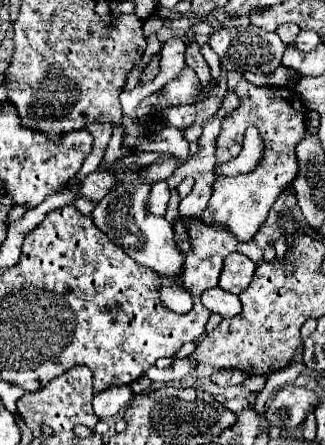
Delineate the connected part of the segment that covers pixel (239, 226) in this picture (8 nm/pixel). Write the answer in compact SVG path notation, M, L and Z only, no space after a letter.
M229 72L227 84L229 90L241 96L241 106L223 120L221 134L217 136L217 150L215 150L217 162L225 164L227 160L239 156L247 126L255 126L259 130L259 136L263 138L265 144L265 152L263 152L261 166L251 174L215 180L213 196L209 198L209 204L201 220L205 224L213 224L229 230L237 238L237 242L249 242L257 234L261 224L267 220L271 204L297 176L295 144L305 134L305 116L303 116L305 108L299 96L291 96L291 90L271 88L271 86L251 86L240 72Z

